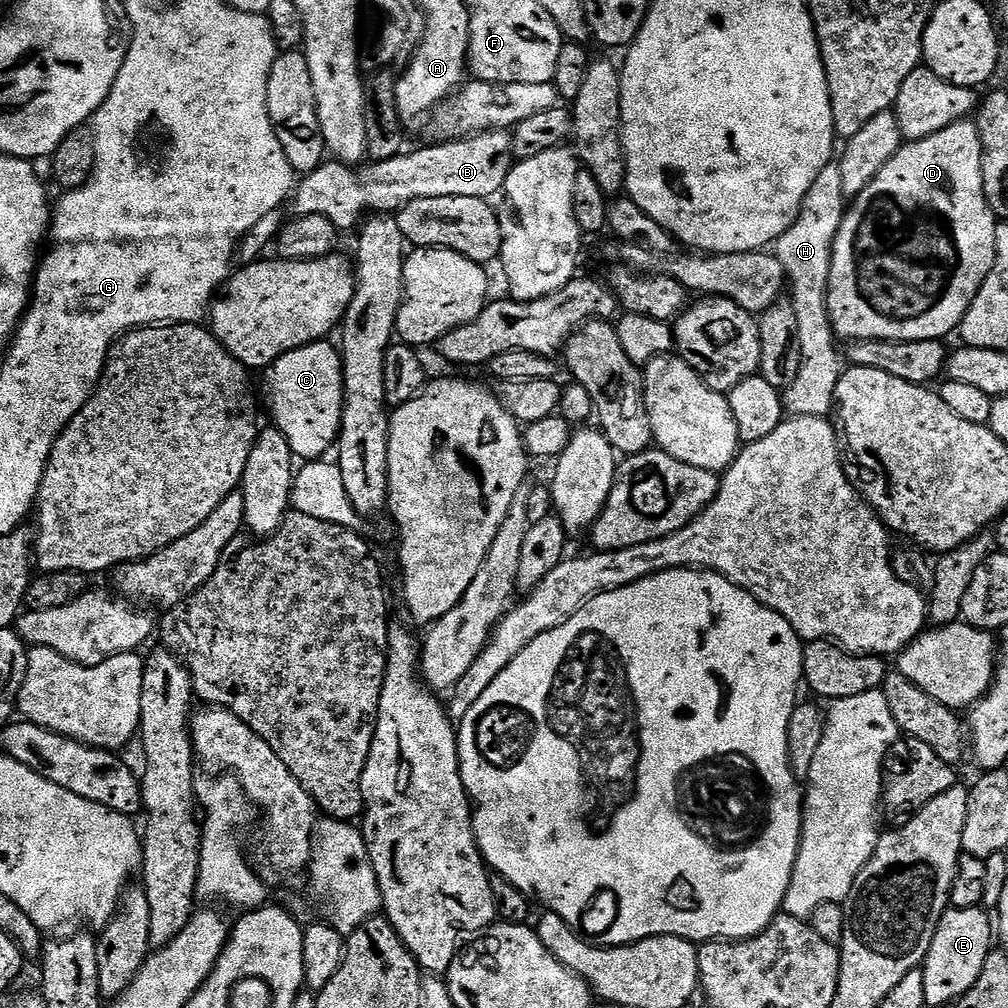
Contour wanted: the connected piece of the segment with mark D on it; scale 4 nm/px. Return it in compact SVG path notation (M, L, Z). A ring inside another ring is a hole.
M971 119L959 120L954 126L946 126L946 130L930 138L905 143L894 154L894 158L890 158L890 162L886 162L886 166L882 166L882 170L874 174L866 190L862 190L854 197L836 231L832 247L832 265L828 271L828 316L832 320L832 331L844 342L853 340L944 340L951 332L953 335L959 329L966 310L970 310L982 282L986 282L994 266L997 223L996 215L992 213L984 197L982 146L976 125Z

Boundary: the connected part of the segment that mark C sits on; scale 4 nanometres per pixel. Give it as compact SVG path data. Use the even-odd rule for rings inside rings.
M328 340L316 341L288 351L268 366L263 373L270 396L270 412L273 425L283 433L290 443L293 455L301 461L323 459L339 439L341 414L344 403L344 366L339 349Z

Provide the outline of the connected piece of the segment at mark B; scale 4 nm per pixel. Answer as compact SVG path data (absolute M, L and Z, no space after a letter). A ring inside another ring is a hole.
M493 130L478 132L474 136L463 139L449 139L447 142L436 144L433 148L416 148L403 154L382 160L368 162L363 166L349 166L335 158L307 173L304 180L295 185L291 197L293 213L296 216L322 214L322 218L330 218L337 230L344 228L355 229L369 214L395 214L410 202L422 198L482 198L488 200L492 195L503 189L508 172L512 169L514 157L512 154L512 138L507 131Z

